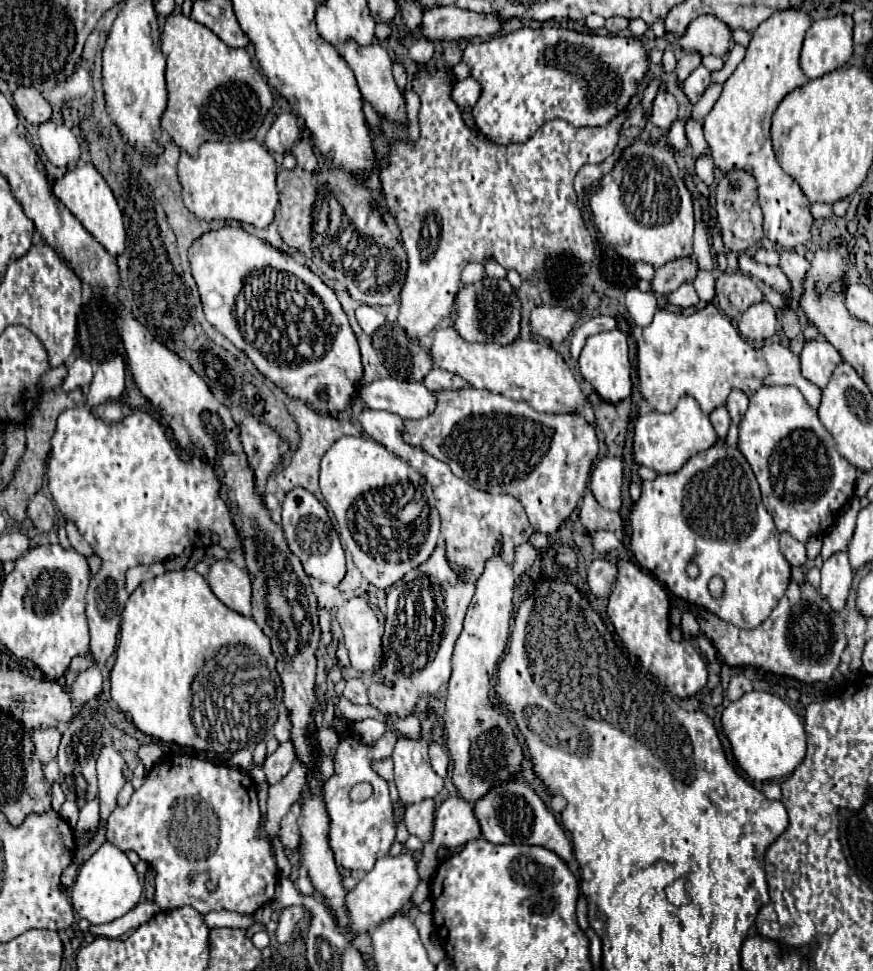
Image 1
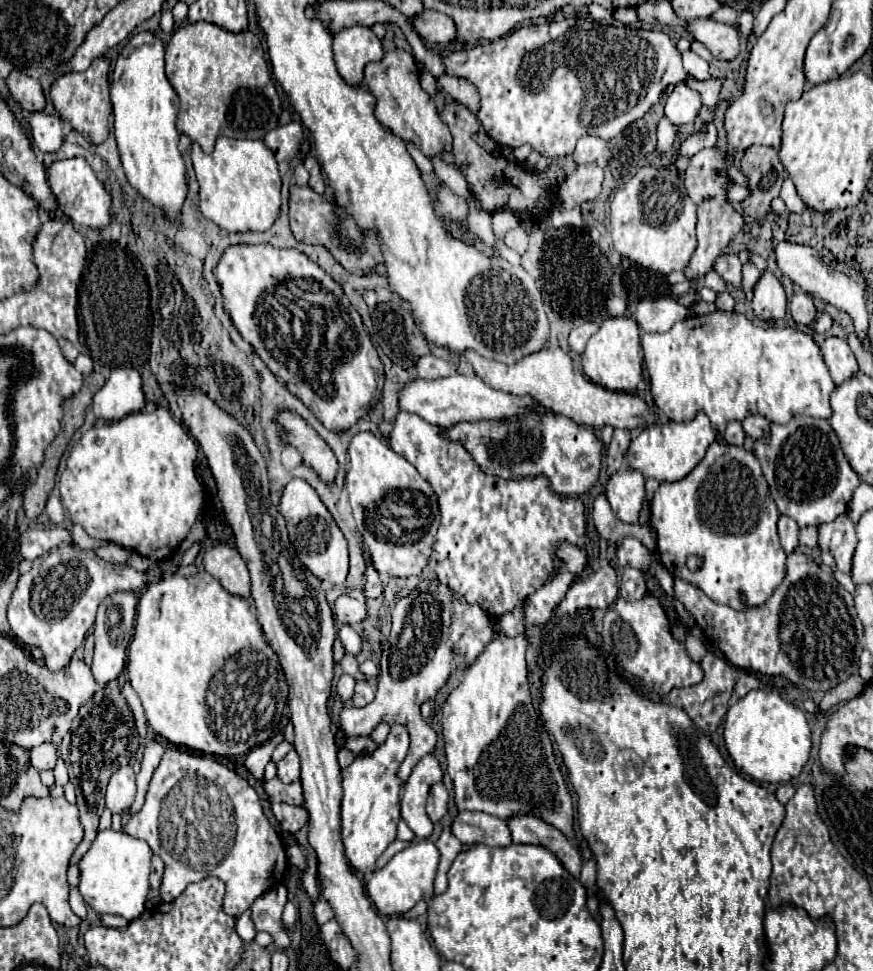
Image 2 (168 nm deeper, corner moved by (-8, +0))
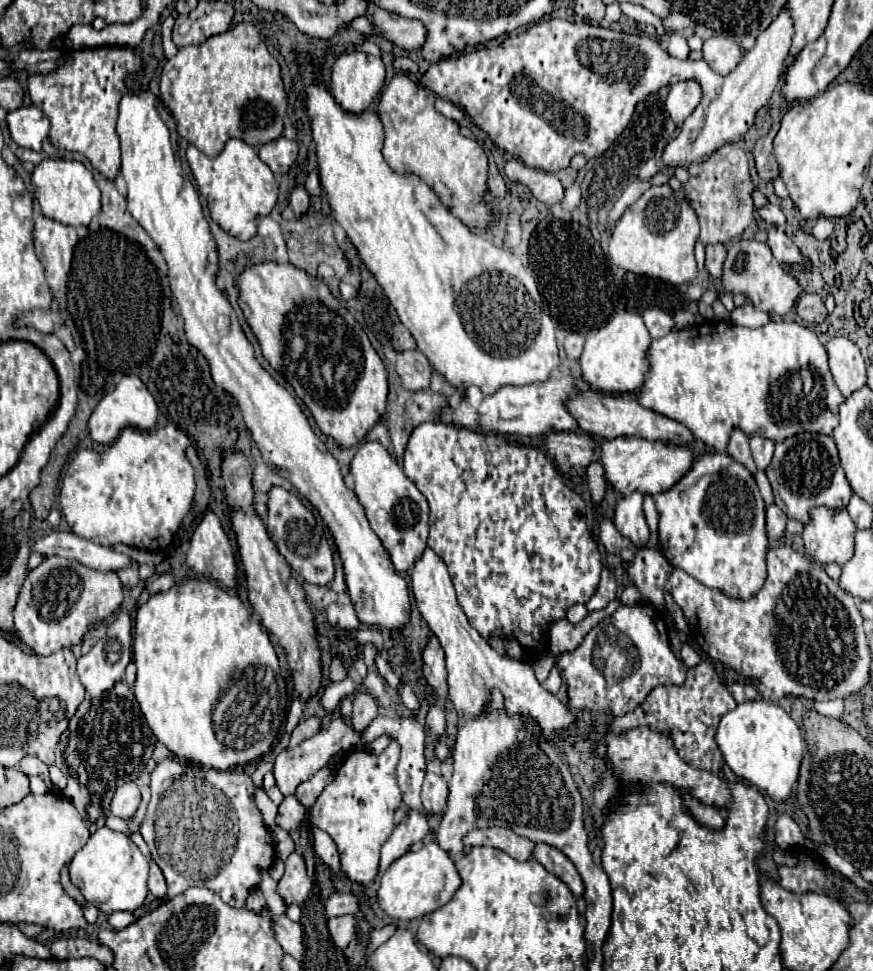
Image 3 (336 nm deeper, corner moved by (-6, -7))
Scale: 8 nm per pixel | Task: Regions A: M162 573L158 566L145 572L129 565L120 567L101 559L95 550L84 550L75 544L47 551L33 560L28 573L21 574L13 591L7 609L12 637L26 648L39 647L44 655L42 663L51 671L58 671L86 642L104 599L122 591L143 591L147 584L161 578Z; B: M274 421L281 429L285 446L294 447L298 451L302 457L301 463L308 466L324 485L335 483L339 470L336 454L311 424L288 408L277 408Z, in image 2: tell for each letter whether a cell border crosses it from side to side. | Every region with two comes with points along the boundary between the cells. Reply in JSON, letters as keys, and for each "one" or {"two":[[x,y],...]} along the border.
{"A":"one","B":"one"}

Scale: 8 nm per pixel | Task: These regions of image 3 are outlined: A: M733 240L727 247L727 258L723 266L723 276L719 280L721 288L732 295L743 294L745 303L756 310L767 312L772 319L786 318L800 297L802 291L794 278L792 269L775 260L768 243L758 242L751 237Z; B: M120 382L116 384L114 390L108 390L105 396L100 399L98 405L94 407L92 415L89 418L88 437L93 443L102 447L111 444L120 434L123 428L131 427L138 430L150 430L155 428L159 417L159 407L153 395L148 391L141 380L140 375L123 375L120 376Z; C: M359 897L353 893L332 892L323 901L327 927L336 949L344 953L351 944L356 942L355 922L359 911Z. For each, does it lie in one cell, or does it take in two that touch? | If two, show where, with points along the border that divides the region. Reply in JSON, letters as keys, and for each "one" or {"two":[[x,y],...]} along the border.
{"A":"one","B":"one","C":{"two":[[355,916],[352,913],[348,913],[327,919]]}}

